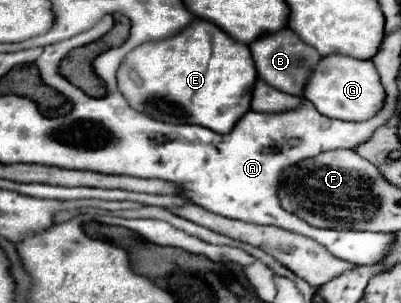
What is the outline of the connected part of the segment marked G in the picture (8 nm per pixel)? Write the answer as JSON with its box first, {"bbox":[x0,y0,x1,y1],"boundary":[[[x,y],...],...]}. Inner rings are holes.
{"bbox":[305,56,385,122],"boundary":[[[325,56],[315,72],[309,76],[305,98],[311,100],[311,104],[329,118],[339,116],[355,116],[355,118],[339,118],[339,120],[351,120],[351,122],[363,122],[375,116],[379,108],[383,108],[385,100],[385,88],[379,80],[379,72],[375,70],[371,60],[357,60],[351,56]]]}

